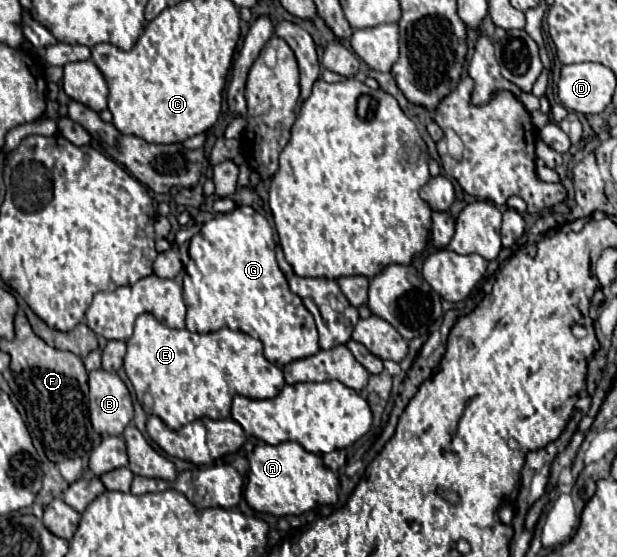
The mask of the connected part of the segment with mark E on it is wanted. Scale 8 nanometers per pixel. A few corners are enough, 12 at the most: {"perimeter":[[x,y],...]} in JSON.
{"perimeter":[[136,319],[124,369],[174,431],[276,397],[282,371],[242,331]]}

